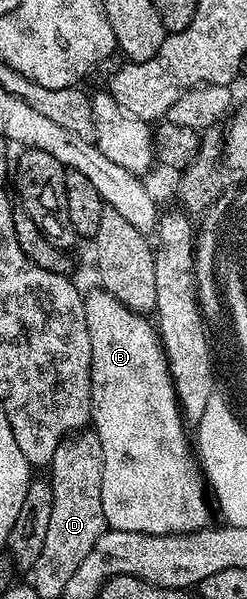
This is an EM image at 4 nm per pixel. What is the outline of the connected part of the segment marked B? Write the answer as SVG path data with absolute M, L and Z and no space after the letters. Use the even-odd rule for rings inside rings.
M94 288L95 290L86 291L83 294L83 307L85 308L85 316L87 317L87 327L89 328L89 340L91 341L91 422L95 434L99 438L101 444L101 456L103 457L103 471L101 472L101 508L105 512L105 520L108 527L113 530L120 530L121 532L141 532L142 534L192 534L197 529L197 524L203 518L203 509L206 508L207 502L203 499L203 490L205 494L205 479L201 473L201 467L197 461L196 451L193 449L192 439L189 437L188 427L185 425L183 411L179 405L179 397L175 394L175 385L171 379L171 369L167 363L167 354L163 350L163 339L160 337L156 323L150 317L136 314L135 311L130 310L125 304L121 304L121 300L117 300L108 290L102 288Z

